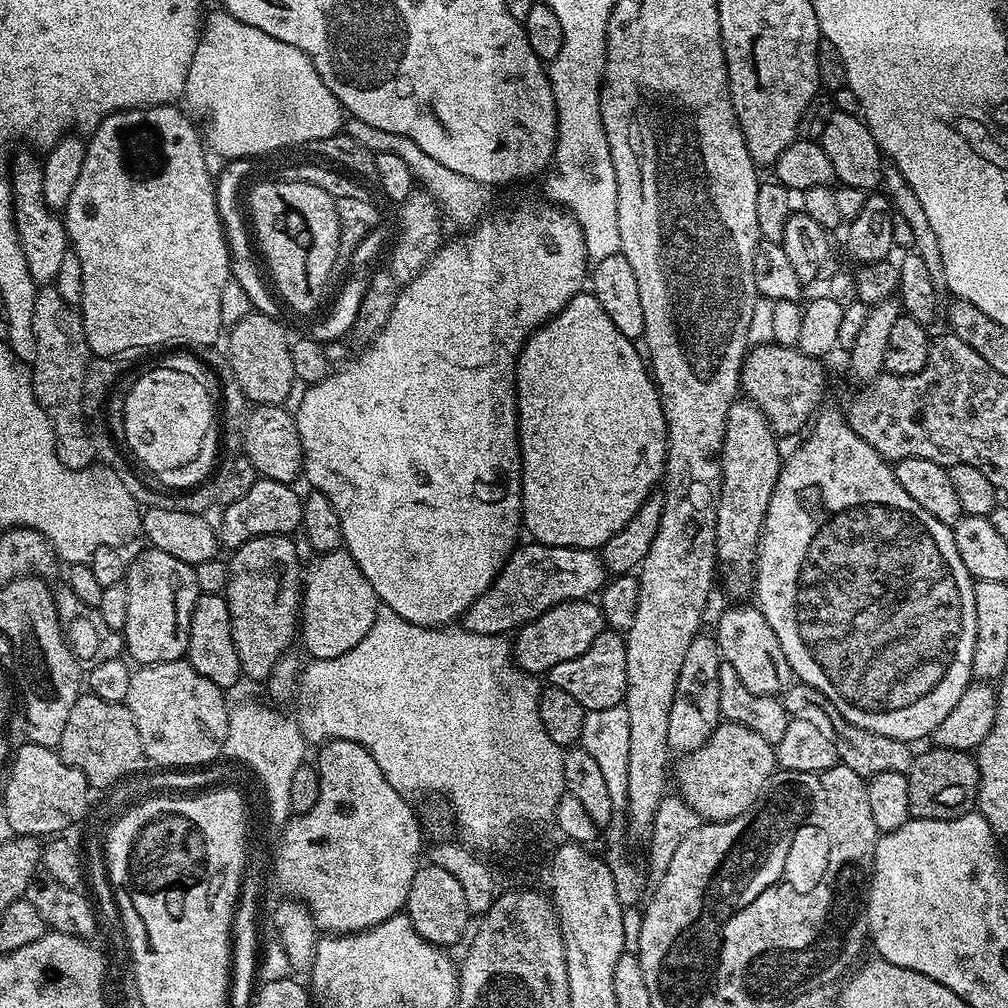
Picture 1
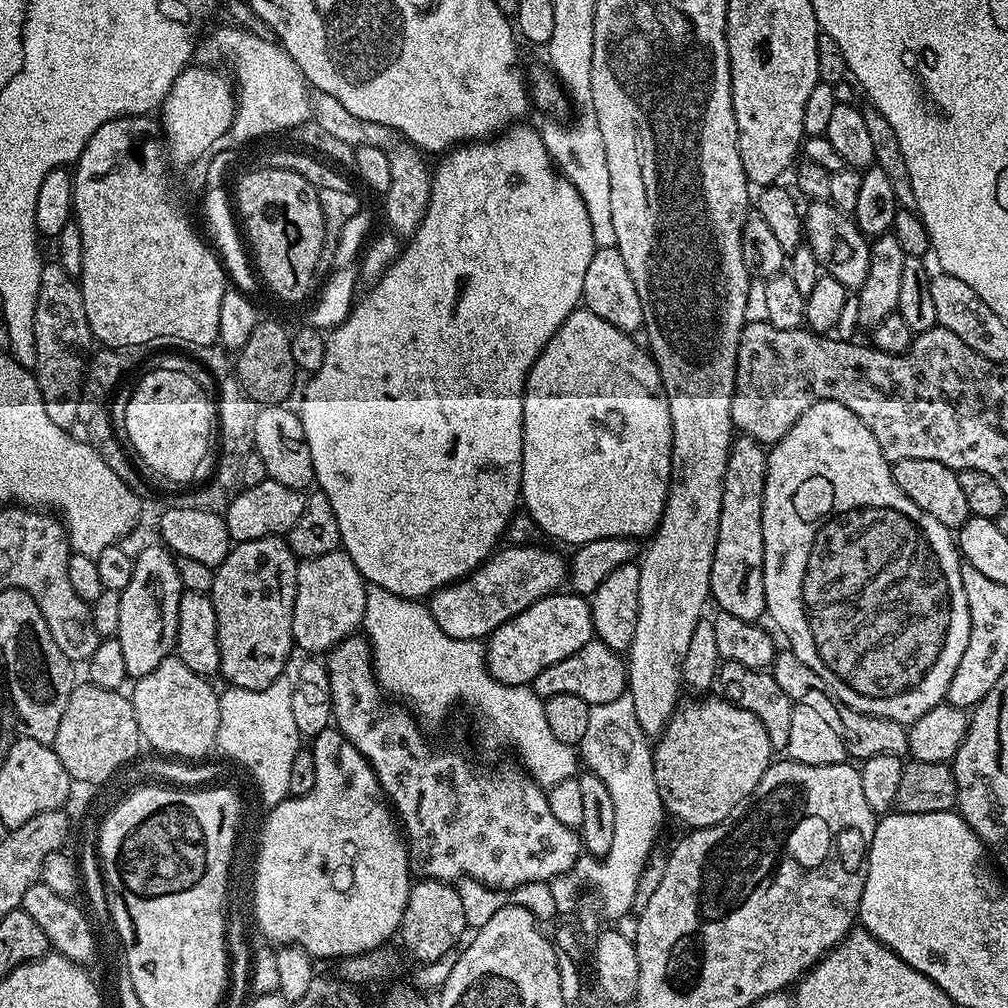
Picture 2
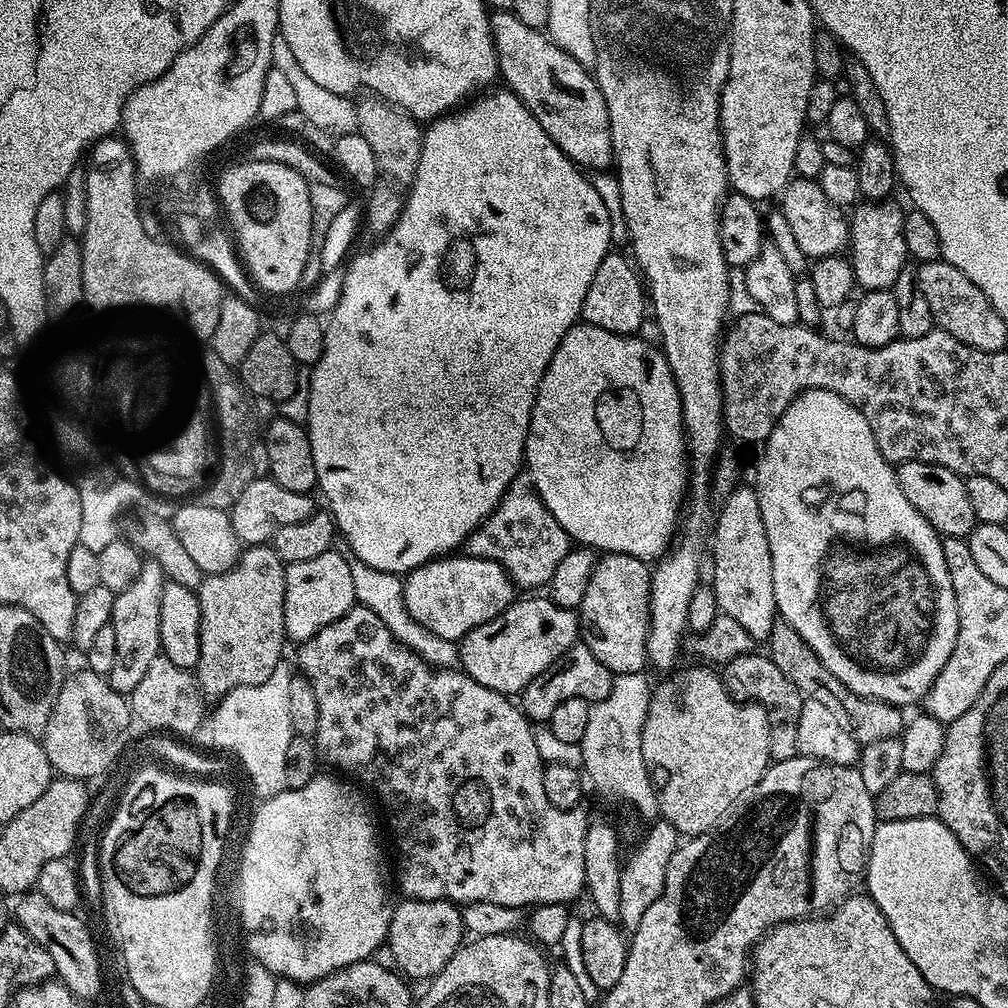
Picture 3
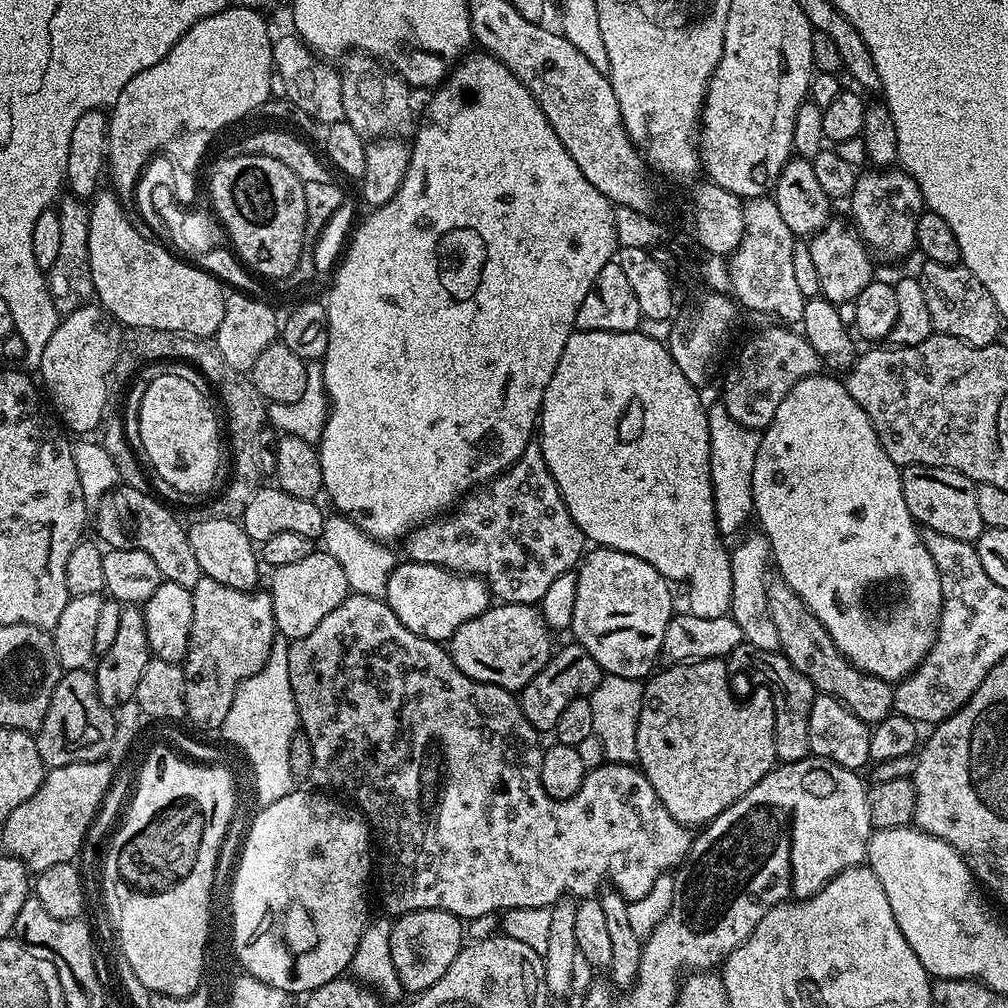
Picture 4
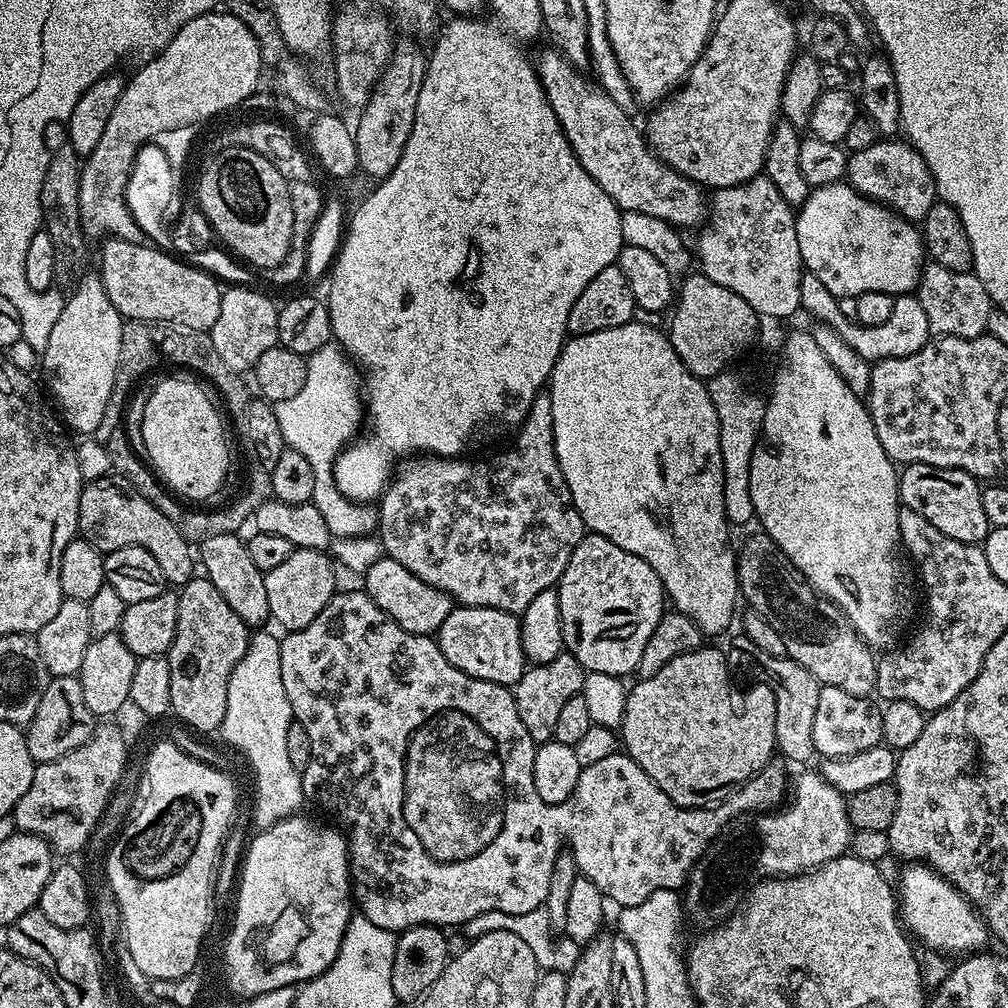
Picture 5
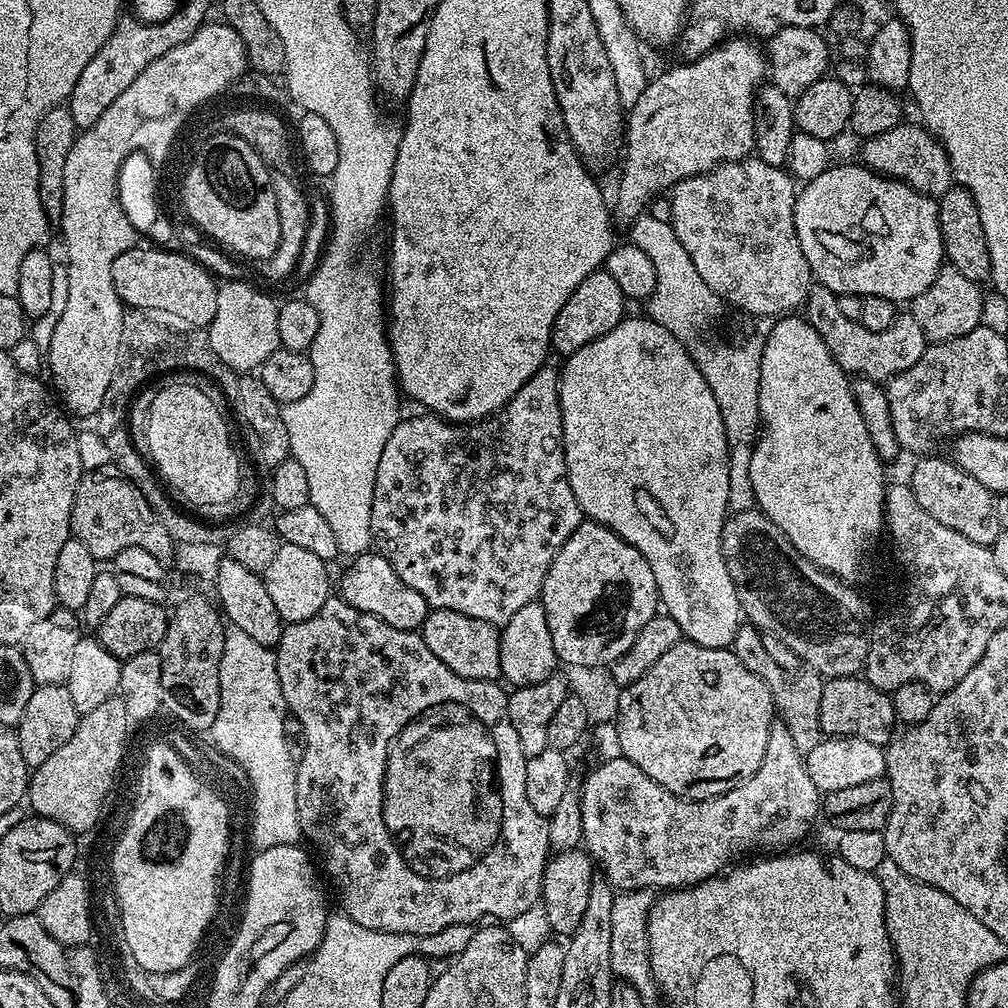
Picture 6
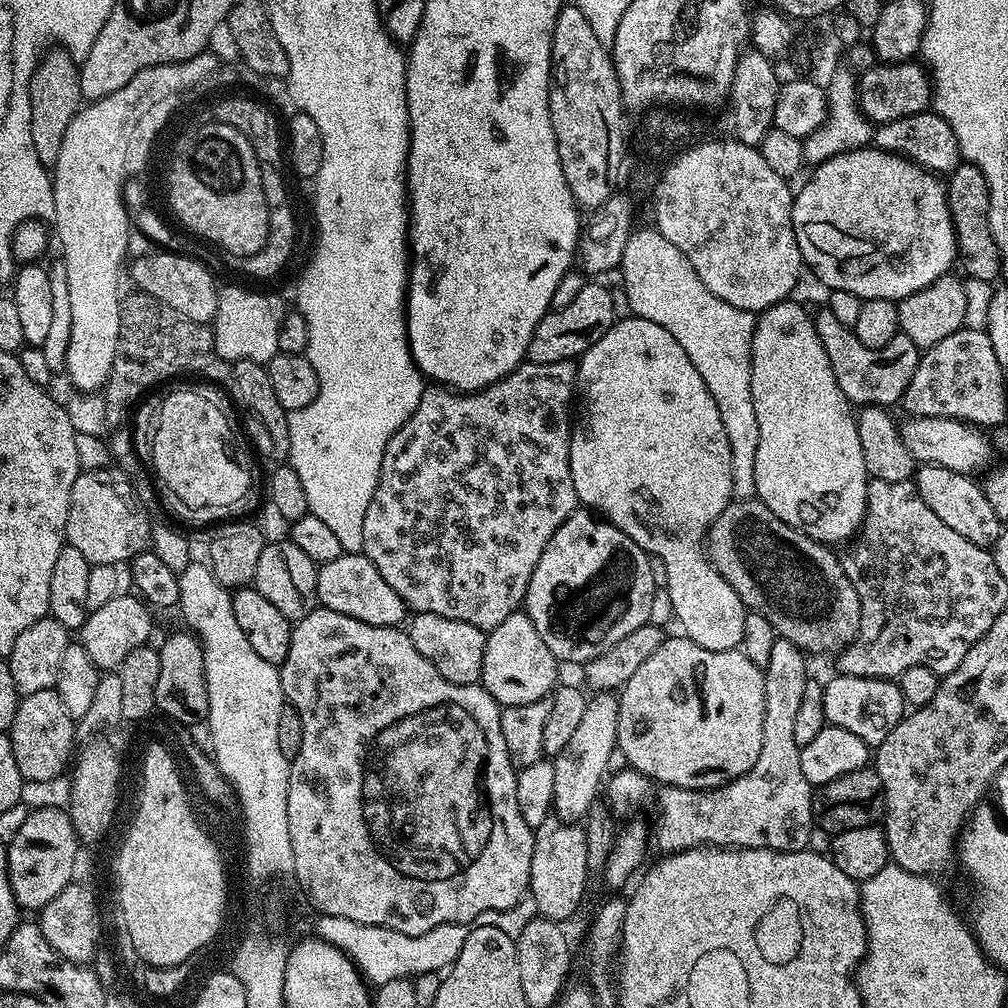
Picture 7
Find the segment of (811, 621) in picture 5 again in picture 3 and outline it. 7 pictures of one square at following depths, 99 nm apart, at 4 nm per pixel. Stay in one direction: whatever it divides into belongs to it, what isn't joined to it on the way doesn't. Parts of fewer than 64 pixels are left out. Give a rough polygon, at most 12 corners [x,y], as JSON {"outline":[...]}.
{"outline":[[789,624],[767,655],[805,698],[830,706],[860,745],[903,733],[897,705],[851,692]]}

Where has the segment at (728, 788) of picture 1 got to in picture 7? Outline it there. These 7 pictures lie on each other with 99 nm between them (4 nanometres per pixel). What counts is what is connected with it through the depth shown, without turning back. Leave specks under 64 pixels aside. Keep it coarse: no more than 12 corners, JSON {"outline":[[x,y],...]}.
{"outline":[[669,635],[619,689],[617,749],[717,788],[762,754],[764,673]]}

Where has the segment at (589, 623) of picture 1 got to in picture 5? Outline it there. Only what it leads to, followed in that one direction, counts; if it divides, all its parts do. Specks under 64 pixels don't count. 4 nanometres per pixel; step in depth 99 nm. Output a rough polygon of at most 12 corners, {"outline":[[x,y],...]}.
{"outline":[[456,606],[434,639],[455,668],[515,686],[520,616]]}

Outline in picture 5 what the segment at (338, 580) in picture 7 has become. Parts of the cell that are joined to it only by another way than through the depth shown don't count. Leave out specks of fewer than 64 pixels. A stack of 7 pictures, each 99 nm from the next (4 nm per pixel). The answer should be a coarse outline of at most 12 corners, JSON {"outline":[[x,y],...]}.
{"outline":[[386,554],[362,588],[402,630],[439,632],[451,596]]}

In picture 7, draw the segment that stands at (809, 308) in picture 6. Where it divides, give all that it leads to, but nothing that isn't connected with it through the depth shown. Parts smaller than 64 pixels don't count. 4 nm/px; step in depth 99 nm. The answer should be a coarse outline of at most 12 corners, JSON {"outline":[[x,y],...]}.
{"outline":[[834,314],[814,319],[849,404],[893,406],[922,355],[897,334],[862,346]]}

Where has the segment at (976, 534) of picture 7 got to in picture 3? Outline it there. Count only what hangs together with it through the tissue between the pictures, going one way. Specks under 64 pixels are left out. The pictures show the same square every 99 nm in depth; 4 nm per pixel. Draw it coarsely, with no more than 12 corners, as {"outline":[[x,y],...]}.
{"outline":[[926,462],[895,465],[910,506],[941,537],[978,521],[965,477]]}

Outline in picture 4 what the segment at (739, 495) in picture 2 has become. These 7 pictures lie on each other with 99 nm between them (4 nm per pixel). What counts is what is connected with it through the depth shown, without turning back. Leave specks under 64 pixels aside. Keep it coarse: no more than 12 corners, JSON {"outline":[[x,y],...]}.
{"outline":[[755,530],[731,549],[730,615],[745,641],[780,651],[770,618],[772,547]]}

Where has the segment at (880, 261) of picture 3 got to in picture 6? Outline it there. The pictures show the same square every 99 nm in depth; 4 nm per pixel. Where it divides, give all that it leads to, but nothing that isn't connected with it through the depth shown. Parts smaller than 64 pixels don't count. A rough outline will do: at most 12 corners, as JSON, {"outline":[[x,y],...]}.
{"outline":[[902,122],[863,141],[859,163],[923,196],[954,187],[940,141]]}

